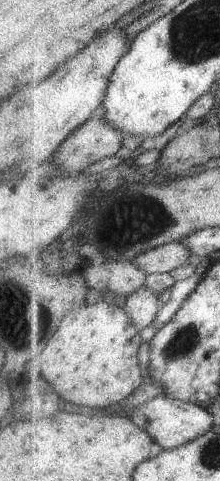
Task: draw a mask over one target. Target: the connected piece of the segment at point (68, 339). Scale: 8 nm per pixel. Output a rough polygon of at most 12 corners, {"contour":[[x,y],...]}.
{"contour":[[111,296],[71,310],[43,350],[44,385],[80,410],[146,382],[141,328]]}

